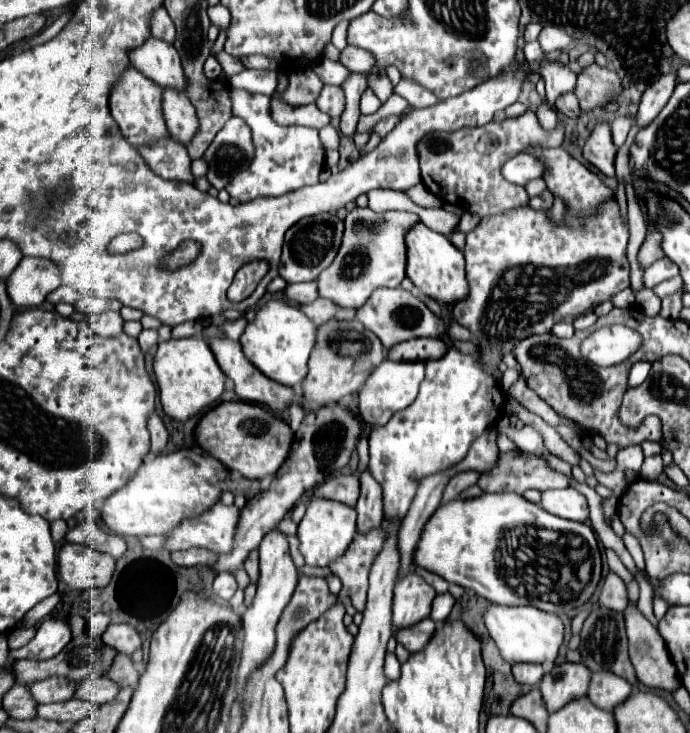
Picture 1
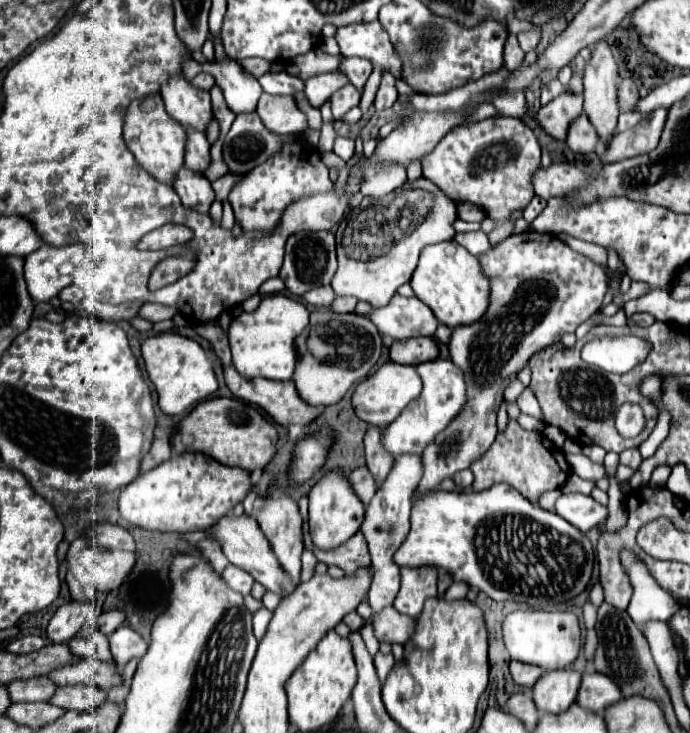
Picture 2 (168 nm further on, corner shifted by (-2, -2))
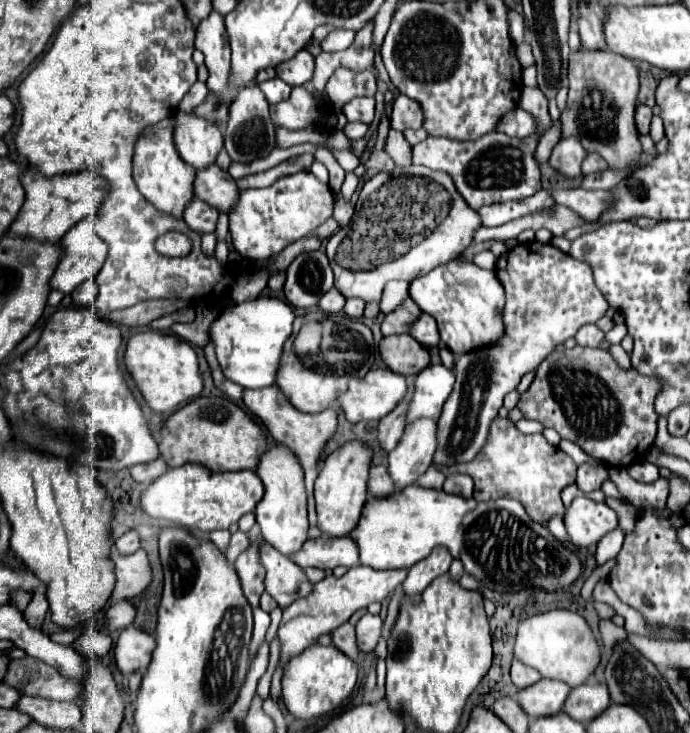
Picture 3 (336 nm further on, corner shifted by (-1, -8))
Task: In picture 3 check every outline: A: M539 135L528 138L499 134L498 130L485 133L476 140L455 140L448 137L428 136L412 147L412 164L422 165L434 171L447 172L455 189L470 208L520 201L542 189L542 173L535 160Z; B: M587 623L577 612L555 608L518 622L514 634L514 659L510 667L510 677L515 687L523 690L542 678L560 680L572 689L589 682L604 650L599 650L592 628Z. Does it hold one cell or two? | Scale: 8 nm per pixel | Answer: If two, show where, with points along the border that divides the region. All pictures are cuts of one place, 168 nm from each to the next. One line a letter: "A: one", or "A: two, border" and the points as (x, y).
A: one
B: two, border (514, 659), (519, 659), (526, 665), (531, 665), (542, 677)

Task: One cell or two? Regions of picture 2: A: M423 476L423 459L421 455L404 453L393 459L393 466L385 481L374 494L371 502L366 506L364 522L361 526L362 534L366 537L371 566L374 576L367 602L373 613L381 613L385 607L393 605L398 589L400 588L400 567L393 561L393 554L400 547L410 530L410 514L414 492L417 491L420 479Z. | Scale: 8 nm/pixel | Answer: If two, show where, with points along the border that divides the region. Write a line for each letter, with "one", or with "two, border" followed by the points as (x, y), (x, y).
A: one

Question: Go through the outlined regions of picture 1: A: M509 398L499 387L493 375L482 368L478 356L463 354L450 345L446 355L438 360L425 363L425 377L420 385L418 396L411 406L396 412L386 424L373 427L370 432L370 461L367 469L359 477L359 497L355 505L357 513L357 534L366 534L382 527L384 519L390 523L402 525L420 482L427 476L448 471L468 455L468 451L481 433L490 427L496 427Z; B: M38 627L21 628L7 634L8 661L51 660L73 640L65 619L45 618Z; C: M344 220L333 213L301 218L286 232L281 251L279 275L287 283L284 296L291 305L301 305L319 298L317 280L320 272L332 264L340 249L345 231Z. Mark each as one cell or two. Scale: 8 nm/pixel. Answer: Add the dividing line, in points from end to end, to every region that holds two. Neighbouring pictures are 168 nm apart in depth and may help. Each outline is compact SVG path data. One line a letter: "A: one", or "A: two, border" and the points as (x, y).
A: two, border (367, 468), (371, 477), (380, 487), (382, 510), (385, 518)
B: two, border (37, 627), (33, 636), (26, 643), (17, 648), (9, 649)
C: two, border (314, 281), (309, 280), (287, 284)

